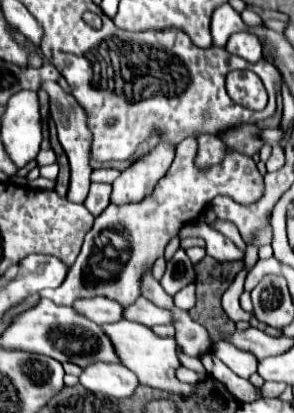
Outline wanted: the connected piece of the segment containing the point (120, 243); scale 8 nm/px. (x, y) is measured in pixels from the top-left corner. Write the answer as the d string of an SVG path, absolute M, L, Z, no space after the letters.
M195 137L181 141L173 165L155 187L155 193L147 197L147 201L123 205L123 209L109 205L85 235L81 253L69 269L65 281L57 289L49 289L39 295L51 299L55 305L73 305L79 299L99 295L115 299L123 305L131 305L141 295L139 273L143 273L143 265L153 265L155 259L163 255L169 239L175 237L185 223L195 221L213 197L227 195L241 205L249 205L263 195L263 177L259 175L251 157L229 151L221 165L215 165L211 169L197 169L193 163L195 155Z

